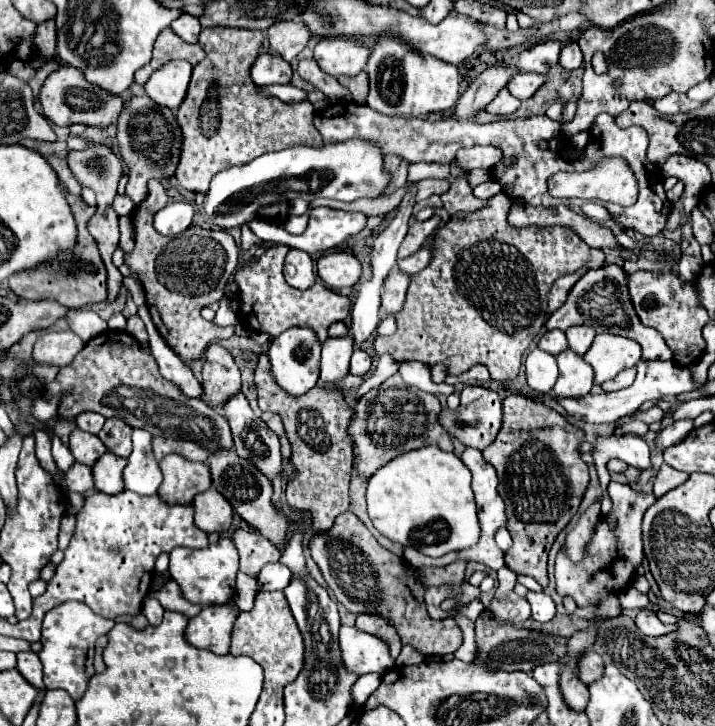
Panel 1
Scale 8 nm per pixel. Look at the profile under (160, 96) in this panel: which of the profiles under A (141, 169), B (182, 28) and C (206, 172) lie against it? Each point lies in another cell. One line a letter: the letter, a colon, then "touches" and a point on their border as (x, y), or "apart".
A: touches (158, 103)
B: apart
C: touches (187, 88)

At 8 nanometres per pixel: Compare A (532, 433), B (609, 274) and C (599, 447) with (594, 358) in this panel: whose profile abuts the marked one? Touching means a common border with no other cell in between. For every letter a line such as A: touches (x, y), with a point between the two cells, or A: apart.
A: apart
B: touches (625, 337)
C: apart

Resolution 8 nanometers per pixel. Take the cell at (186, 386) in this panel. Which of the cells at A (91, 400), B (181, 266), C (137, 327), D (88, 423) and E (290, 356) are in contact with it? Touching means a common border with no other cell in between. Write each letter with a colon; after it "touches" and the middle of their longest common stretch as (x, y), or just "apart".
A: touches (170, 381)
B: touches (163, 337)
C: touches (144, 326)
D: apart
E: apart

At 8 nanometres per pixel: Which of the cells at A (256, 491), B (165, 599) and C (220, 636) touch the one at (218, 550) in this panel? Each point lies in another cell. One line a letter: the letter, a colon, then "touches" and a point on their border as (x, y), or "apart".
A: apart
B: touches (183, 595)
C: touches (215, 604)

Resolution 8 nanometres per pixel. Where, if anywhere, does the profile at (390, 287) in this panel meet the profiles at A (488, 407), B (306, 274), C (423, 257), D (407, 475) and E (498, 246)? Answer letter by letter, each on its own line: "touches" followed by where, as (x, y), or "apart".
A: apart
B: apart
C: touches (403, 271)
D: apart
E: touches (404, 297)

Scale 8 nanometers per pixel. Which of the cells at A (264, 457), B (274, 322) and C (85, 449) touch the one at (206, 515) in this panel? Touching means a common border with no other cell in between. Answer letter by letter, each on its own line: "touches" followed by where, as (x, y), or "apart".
A: apart
B: apart
C: apart

